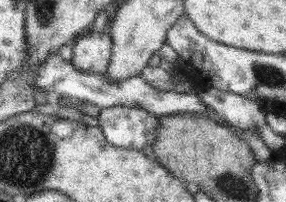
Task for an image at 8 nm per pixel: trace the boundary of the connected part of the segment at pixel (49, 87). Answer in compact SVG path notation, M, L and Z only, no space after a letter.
M56 52L50 54L37 69L33 86L36 92L50 91L55 94L55 97L62 95L74 97L76 101L93 103L100 108L140 106L160 118L179 113L201 113L204 116L208 113L207 105L195 91L189 94L178 93L175 90L162 91L150 85L141 75L129 77L124 81L111 81L105 73L86 73L78 69L72 62L62 59Z

